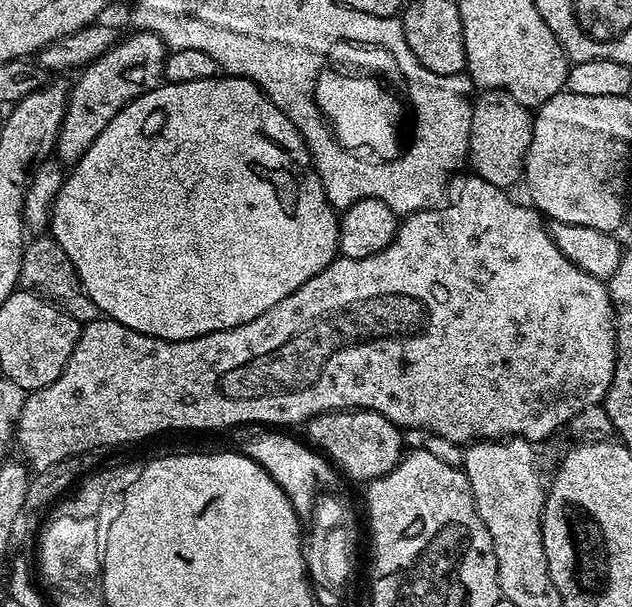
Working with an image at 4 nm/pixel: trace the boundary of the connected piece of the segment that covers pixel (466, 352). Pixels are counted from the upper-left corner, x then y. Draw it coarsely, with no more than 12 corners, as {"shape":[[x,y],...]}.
{"shape":[[474,173],[197,339],[83,324],[33,472],[377,411],[540,445],[601,406],[607,282]]}

